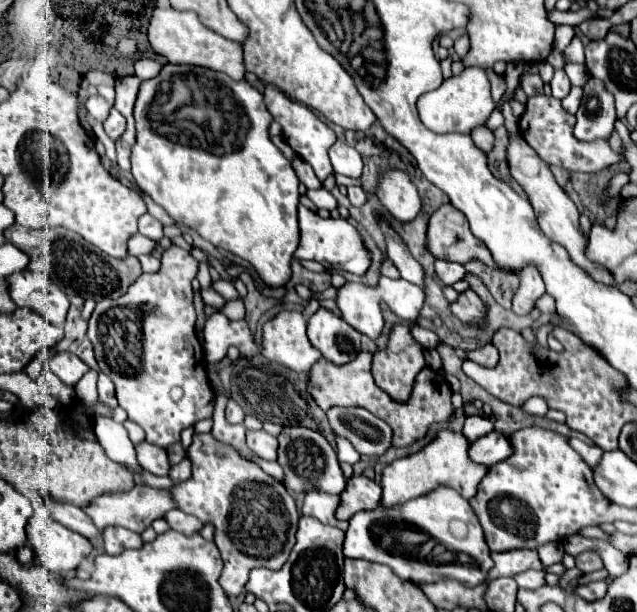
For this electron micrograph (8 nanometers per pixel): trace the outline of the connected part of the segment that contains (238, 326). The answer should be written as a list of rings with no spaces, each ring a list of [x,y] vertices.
[[[213,312],[203,328],[203,348],[208,364],[217,363],[227,354],[229,346],[237,346],[241,354],[247,358],[253,356],[253,352],[259,352],[259,348],[253,342],[253,336],[247,328],[245,320],[231,322],[225,314]]]

